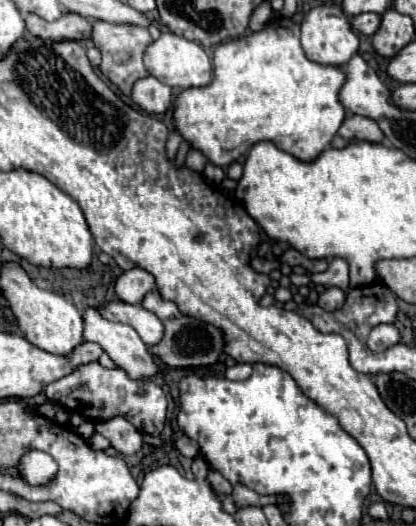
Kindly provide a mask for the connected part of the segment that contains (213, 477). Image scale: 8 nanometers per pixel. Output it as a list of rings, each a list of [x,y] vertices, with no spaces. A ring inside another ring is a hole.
[[[210,470],[208,472],[208,484],[216,490],[216,492],[220,492],[220,494],[226,494],[226,492],[230,492],[230,486],[228,484],[224,484],[224,476],[220,474],[220,472],[214,472],[214,470]]]

